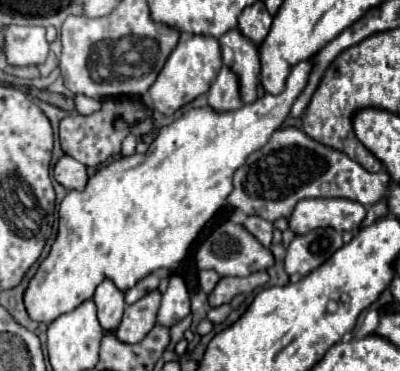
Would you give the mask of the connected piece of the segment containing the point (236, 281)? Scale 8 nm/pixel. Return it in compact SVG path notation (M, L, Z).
M255 272L249 276L225 276L217 282L215 290L209 294L209 306L221 306L231 302L235 294L249 294L259 286L265 286L269 280L267 272Z

